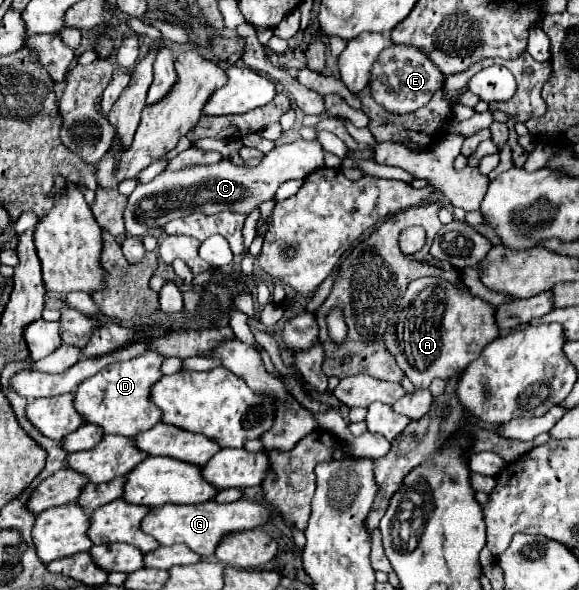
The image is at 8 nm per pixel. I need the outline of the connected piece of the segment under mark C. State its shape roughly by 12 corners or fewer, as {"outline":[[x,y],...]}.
{"outline":[[319,140],[277,146],[137,184],[127,234],[193,212],[249,216],[277,188],[323,168]]}

